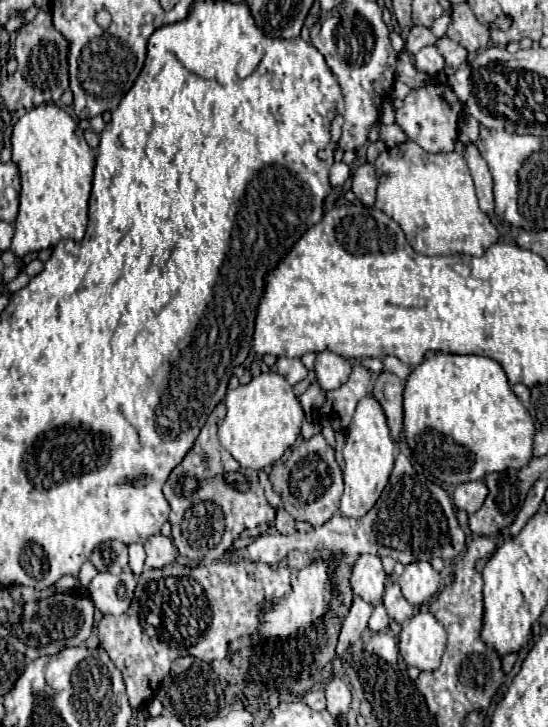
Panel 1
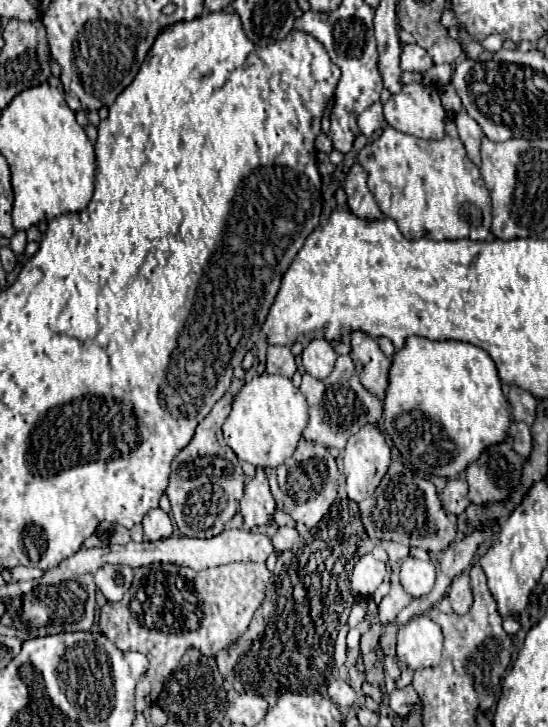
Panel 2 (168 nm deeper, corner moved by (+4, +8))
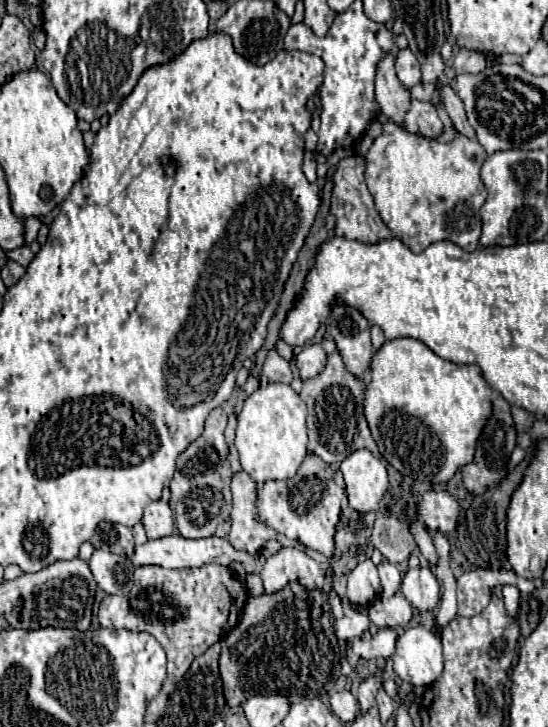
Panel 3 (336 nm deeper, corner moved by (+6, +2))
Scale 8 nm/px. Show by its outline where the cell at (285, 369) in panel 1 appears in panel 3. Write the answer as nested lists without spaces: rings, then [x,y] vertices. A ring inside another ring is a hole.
[[[276,349],[268,351],[264,369],[262,369],[262,383],[272,383],[272,381],[280,381],[280,383],[290,383],[292,381],[292,369],[290,363],[286,359],[282,359]]]

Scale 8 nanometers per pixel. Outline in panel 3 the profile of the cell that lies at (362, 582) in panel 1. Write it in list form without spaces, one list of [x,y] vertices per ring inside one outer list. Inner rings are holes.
[[[366,559],[356,565],[352,573],[348,573],[348,589],[346,595],[354,605],[368,605],[380,593],[380,579],[376,573],[376,565]]]

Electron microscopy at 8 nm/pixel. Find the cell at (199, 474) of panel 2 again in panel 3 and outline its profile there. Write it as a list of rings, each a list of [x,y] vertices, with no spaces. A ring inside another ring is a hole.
[[[216,407],[206,417],[206,427],[202,435],[178,457],[176,473],[170,483],[170,507],[174,511],[176,527],[186,539],[204,539],[212,537],[216,527],[230,517],[232,511],[232,491],[230,479],[232,469],[228,463],[228,445],[224,441],[226,427],[226,411]]]

